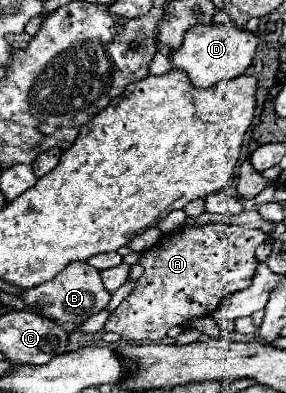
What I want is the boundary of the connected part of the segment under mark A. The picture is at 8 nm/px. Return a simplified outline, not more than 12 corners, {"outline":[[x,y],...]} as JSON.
{"outline":[[182,226],[104,328],[160,342],[250,286],[262,230]]}

